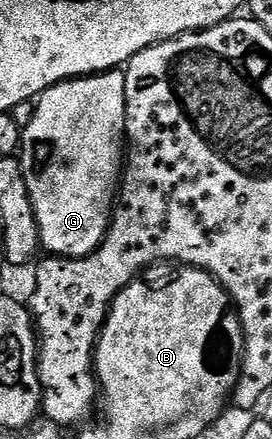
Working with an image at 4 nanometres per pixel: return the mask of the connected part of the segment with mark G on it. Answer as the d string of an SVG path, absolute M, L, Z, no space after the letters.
M116 69L113 71L104 71L101 75L85 75L81 79L68 79L65 83L58 83L53 85L48 91L43 92L39 96L37 102L35 103L35 112L33 117L29 121L29 125L23 128L23 142L21 144L21 162L23 164L23 172L25 173L25 185L29 185L29 197L33 201L33 213L37 217L39 222L39 241L44 252L50 253L55 257L62 257L65 259L80 259L85 257L89 253L93 253L97 250L100 245L103 243L104 237L107 235L107 229L111 226L111 217L113 214L113 208L117 203L117 188L121 182L121 168L124 166L125 159L125 143L124 135L127 130L127 102L125 101L125 74L122 70Z

